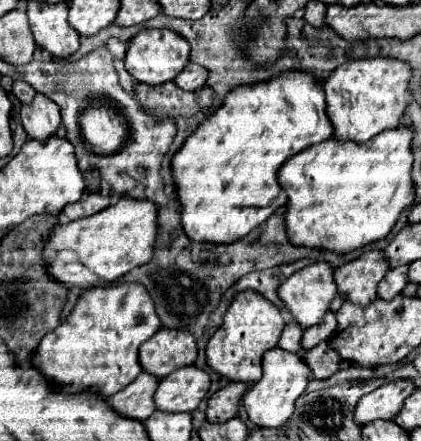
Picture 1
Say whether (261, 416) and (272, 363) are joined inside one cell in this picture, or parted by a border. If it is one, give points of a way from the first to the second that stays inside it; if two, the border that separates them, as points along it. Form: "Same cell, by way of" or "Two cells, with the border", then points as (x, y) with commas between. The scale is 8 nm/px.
Same cell, by way of (264, 391)

